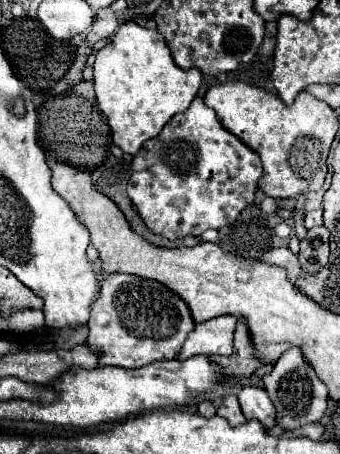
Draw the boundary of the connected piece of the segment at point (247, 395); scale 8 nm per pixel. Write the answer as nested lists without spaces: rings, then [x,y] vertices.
[[[243,387],[239,393],[239,403],[245,419],[259,419],[267,429],[275,427],[275,407],[269,401],[265,389],[259,387]]]

